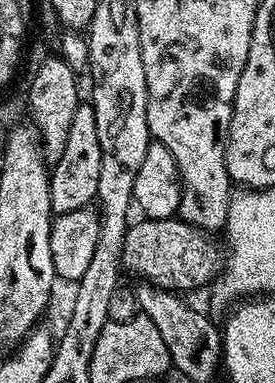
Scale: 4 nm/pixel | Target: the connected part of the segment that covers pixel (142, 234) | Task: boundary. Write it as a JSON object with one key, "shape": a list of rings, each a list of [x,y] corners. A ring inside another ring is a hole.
{"shape":[[[140,218],[129,223],[128,233],[124,235],[124,245],[120,254],[120,262],[125,273],[133,272],[140,276],[141,281],[153,284],[155,288],[167,288],[177,294],[189,294],[195,288],[204,288],[213,283],[222,271],[222,248],[215,244],[213,237],[201,228],[195,228],[185,220],[173,218],[171,220],[150,220]]]}

